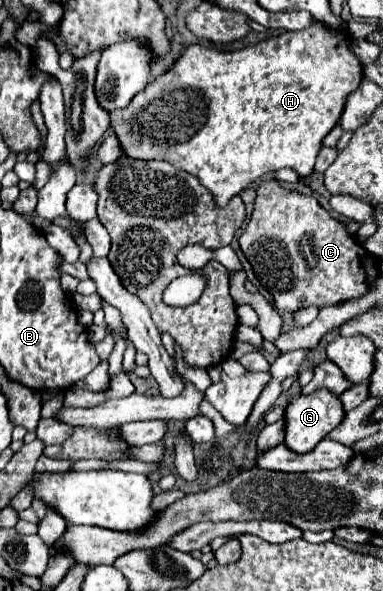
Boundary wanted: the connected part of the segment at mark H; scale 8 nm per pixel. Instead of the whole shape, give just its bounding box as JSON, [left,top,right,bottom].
[110,19,362,205]

